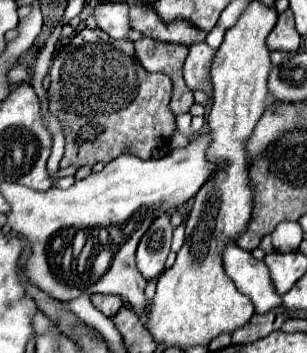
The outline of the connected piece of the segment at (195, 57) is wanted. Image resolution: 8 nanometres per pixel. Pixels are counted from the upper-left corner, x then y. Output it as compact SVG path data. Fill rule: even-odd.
M205 41L191 45L183 67L185 83L187 87L191 87L191 91L205 91L211 97L209 83L207 83L207 73L209 73L207 69L211 65L213 55L215 51Z

